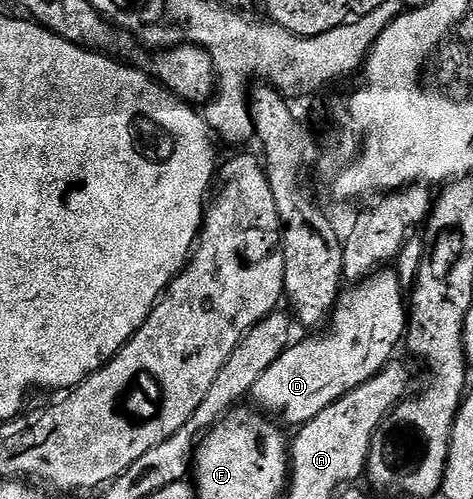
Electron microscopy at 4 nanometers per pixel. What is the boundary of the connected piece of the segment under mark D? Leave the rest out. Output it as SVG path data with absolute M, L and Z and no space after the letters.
M392 268L377 270L361 282L349 285L341 293L326 326L328 334L313 333L316 334L313 338L304 338L301 342L293 341L288 349L280 353L278 360L274 360L274 364L270 364L266 372L262 372L258 384L254 384L250 395L251 401L256 401L255 405L261 411L272 416L281 414L292 425L292 428L299 428L305 422L314 420L318 412L330 408L330 404L334 404L354 388L366 384L366 380L370 380L378 371L393 361L395 354L392 353L395 352L399 342L401 345L405 341L407 329L406 290L400 285L396 270Z

